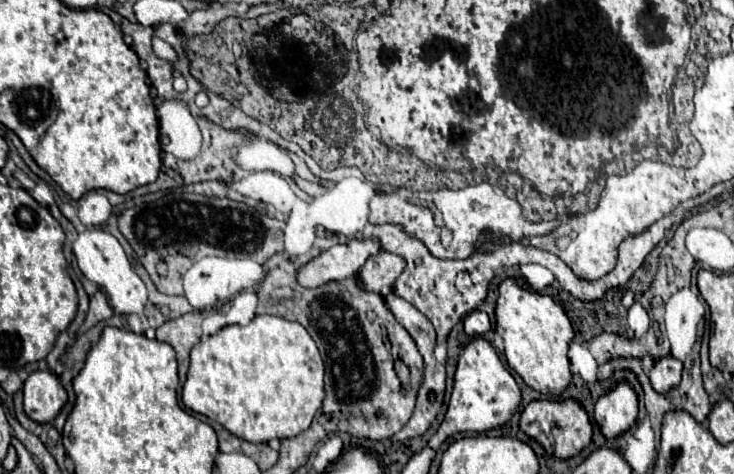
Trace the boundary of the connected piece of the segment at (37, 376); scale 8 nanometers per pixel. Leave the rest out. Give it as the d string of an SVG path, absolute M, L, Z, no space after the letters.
M31 371L23 385L23 409L37 423L49 423L61 411L67 393L55 373Z

